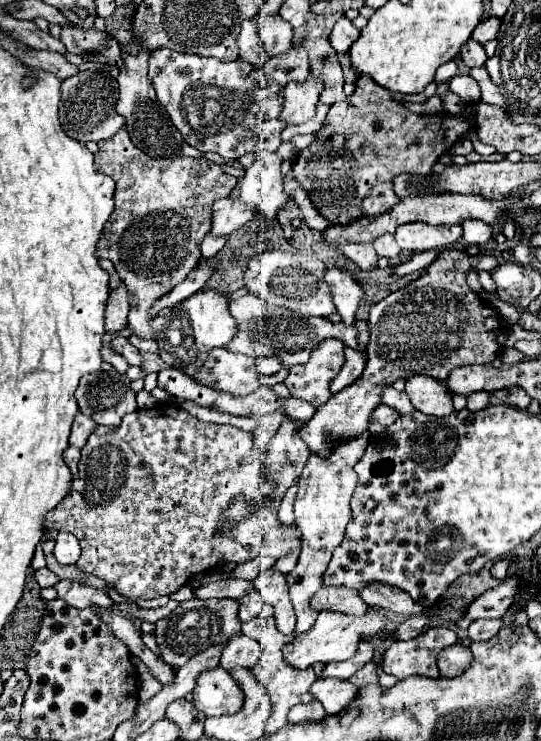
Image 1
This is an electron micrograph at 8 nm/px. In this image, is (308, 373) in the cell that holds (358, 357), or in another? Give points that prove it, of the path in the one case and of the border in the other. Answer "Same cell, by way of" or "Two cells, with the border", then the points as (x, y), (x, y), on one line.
Two cells, with the border (330, 395), (330, 383), (334, 380), (334, 377), (336, 377), (336, 375), (338, 375), (338, 373), (343, 369), (345, 363), (345, 347)

